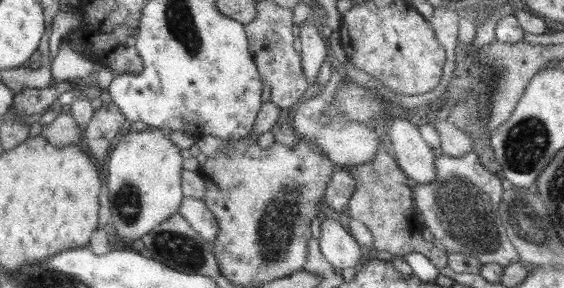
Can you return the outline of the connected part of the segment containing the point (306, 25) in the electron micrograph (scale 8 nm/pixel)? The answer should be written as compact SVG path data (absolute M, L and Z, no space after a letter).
M308 18L303 24L301 24L301 53L302 69L307 79L307 82L311 87L315 86L317 75L319 74L319 68L321 64L328 56L329 46L325 41L325 37L319 33L319 30Z

